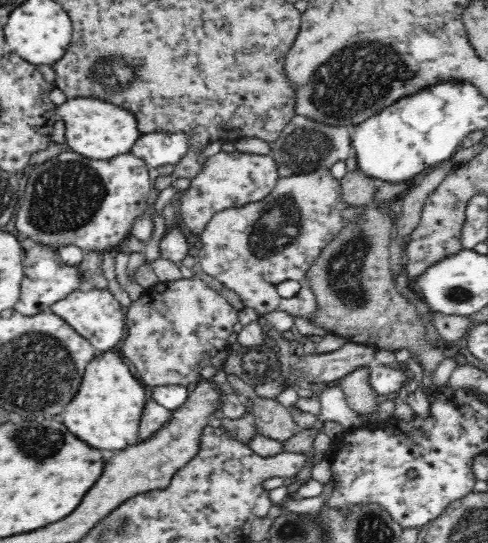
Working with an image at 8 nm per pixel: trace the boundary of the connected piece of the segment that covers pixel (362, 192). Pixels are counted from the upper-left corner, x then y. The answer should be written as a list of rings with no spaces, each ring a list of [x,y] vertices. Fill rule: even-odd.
[[[360,168],[348,171],[339,182],[342,201],[346,205],[355,207],[371,205],[374,201],[374,194],[380,186],[380,182],[367,176],[364,171],[360,171]]]

